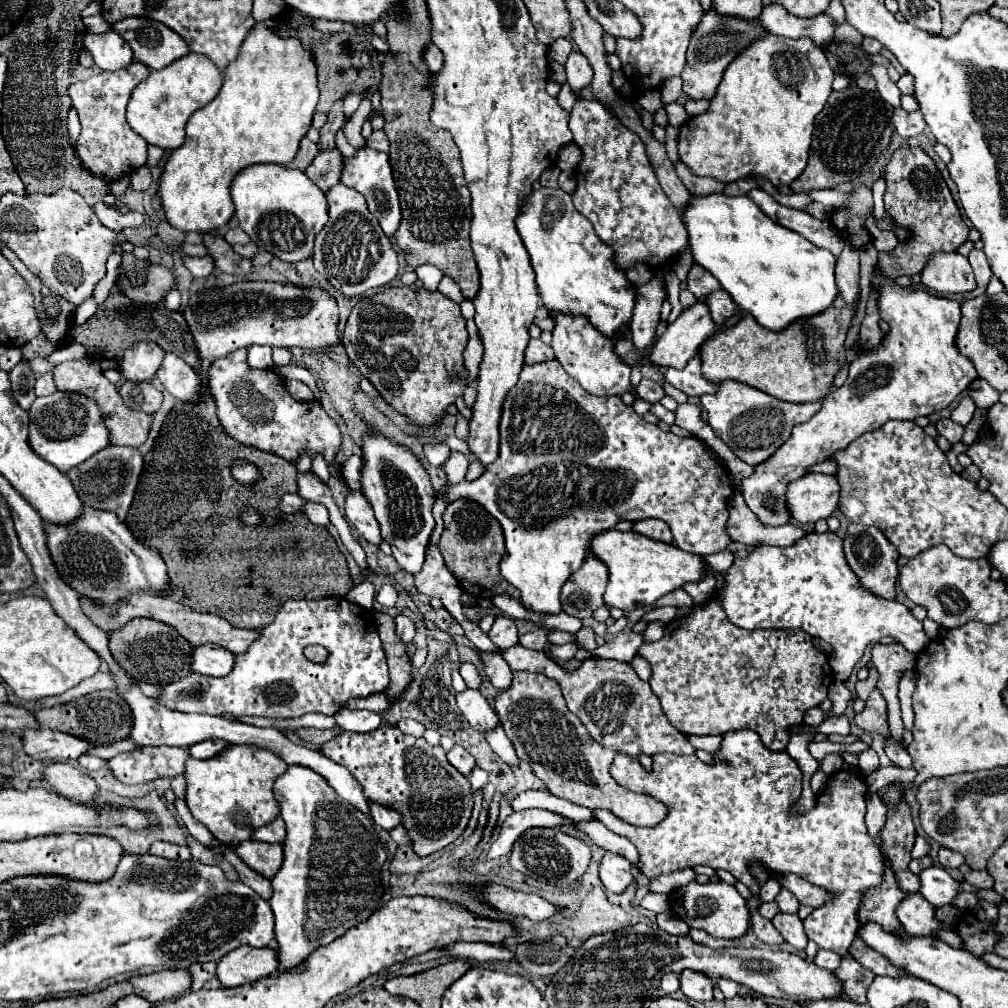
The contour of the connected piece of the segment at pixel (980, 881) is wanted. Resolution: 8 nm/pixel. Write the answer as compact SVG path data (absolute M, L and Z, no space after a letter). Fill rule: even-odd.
M982 870L982 872L968 872L968 874L964 874L964 880L968 884L980 888L980 890L982 888L992 888L992 878L990 878L990 874L986 870Z

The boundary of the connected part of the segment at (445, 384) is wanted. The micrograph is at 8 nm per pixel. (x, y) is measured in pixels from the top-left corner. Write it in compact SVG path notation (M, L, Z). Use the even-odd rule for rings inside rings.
M390 286L356 302L342 344L350 362L396 412L430 426L444 416L446 406L454 404L456 396L466 388L462 352L468 338L466 318L456 302L440 292L426 292L426 302L422 302L416 288Z

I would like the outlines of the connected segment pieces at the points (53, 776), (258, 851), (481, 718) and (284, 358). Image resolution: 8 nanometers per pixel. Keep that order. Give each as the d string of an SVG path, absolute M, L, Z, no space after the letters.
M52 762L44 766L42 778L62 796L76 802L92 802L96 798L96 782L80 768L66 762Z
M250 840L242 842L242 846L236 846L234 850L252 870L262 874L264 878L274 878L274 874L282 866L282 844Z
M466 688L464 692L456 694L456 702L458 702L458 710L464 714L464 718L470 722L474 730L486 732L498 726L498 716L490 708L488 700L480 694L480 690Z
M274 348L274 366L292 364L292 352L288 348Z

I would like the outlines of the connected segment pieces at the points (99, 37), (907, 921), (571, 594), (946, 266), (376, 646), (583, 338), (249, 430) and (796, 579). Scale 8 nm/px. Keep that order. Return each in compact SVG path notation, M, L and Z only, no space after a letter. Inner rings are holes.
M108 30L104 34L86 34L84 48L90 50L94 64L100 70L108 72L126 68L134 60L130 46L114 30Z
M920 892L906 894L896 908L896 918L908 936L930 936L938 928L950 928L936 920L934 910Z
M588 556L586 562L580 566L578 572L574 572L566 586L562 588L562 610L574 618L590 618L596 608L604 604L602 594L606 590L608 582L608 570L598 558Z
M938 252L922 270L922 282L944 296L968 294L976 290L976 280L968 258L958 252Z
M322 598L322 600L288 600L276 614L276 620L266 626L262 632L260 632L260 638L254 640L250 644L250 648L246 650L246 654L238 654L236 656L236 664L234 664L234 670L232 674L228 674L226 678L202 678L198 674L188 674L186 678L178 680L178 682L172 682L170 686L164 686L164 692L162 696L158 698L158 702L162 702L164 706L170 706L174 710L180 710L180 712L194 712L194 714L212 714L212 716L218 716L222 712L230 712L234 716L264 716L264 718L296 718L296 716L304 716L308 712L322 712L322 714L336 714L340 708L344 708L344 704L350 700L350 698L366 698L370 694L378 694L378 692L384 692L388 688L388 666L386 666L386 656L384 656L384 650L382 650L382 642L378 638L378 630L376 630L376 622L374 622L374 616L370 610L346 600L346 598ZM306 644L320 644L324 646L330 656L326 660L326 664L314 664L310 660L304 658L302 650Z
M550 310L548 316L554 320L552 348L556 360L586 392L594 396L622 396L626 392L634 392L634 386L630 384L630 366L614 352L614 346L622 336L604 336L590 324L586 316L566 314L558 310Z
M234 350L224 358L212 362L208 370L208 388L216 402L216 414L228 436L244 446L276 454L292 464L302 454L314 458L322 454L328 468L340 470L336 464L336 452L340 450L338 424L324 412L318 400L296 402L284 388L282 378L274 370L252 370L246 368L246 350ZM238 384L240 384L240 406L238 406Z
M810 532L788 548L760 546L752 550L748 558L734 558L734 564L722 574L722 580L722 588L714 594L712 600L716 600L722 606L722 610L734 626L746 630L798 628L814 638L826 640L832 646L830 668L834 670L836 680L842 682L848 680L854 664L862 658L866 646L876 644L884 636L898 640L908 652L920 652L930 642L922 630L922 622L916 620L904 604L900 604L898 600L884 600L880 596L874 596L870 590L862 588L860 580L854 576L844 558L842 538L838 538L834 532Z

